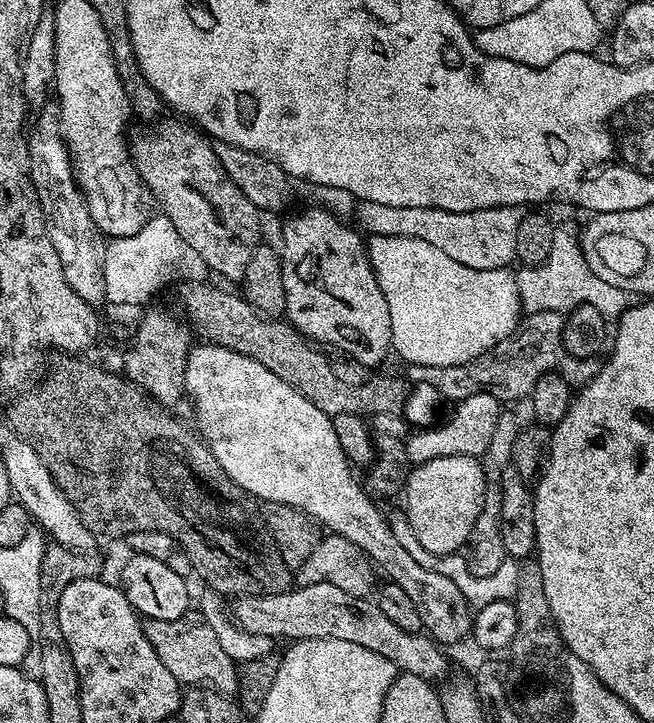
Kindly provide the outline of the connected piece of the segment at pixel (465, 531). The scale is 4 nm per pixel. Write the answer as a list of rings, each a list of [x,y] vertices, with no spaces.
[[[475,456],[438,457],[417,463],[408,473],[404,485],[404,498],[409,503],[406,524],[416,535],[416,540],[432,556],[448,556],[469,543],[480,509],[484,507],[484,467]]]

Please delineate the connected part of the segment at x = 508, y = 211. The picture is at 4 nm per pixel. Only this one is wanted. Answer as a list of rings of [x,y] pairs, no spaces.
[[[365,200],[359,201],[355,206],[357,207],[357,222],[355,223],[368,236],[422,238],[422,242],[430,242],[430,246],[454,258],[454,262],[462,262],[462,266],[470,266],[474,270],[508,268],[516,260],[518,222],[522,212],[519,207],[511,204],[501,208],[470,210],[469,212],[451,212],[422,206],[410,206],[409,208],[382,206],[382,202],[366,202]]]

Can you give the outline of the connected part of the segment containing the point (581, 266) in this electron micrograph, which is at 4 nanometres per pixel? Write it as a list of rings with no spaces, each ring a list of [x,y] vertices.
[[[568,224],[554,227],[554,242],[550,245],[550,254],[546,254],[541,264],[529,264],[521,267],[521,272],[515,273],[518,298],[525,313],[554,310],[567,314],[579,304],[589,304],[605,318],[619,318],[630,307],[630,294],[626,290],[602,282],[590,270],[577,236],[577,229],[572,229]]]

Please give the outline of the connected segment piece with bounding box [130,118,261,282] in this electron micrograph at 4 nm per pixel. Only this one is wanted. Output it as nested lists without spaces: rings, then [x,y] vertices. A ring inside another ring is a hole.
[[[160,118],[149,123],[133,140],[131,137],[130,159],[136,168],[136,173],[148,188],[148,193],[152,195],[159,211],[166,218],[170,218],[170,222],[174,222],[174,230],[178,230],[178,234],[182,234],[185,242],[200,255],[205,269],[212,271],[213,268],[218,275],[240,282],[246,270],[246,264],[258,245],[256,235],[260,232],[261,213],[252,205],[250,198],[246,198],[242,190],[238,190],[230,182],[220,166],[213,145],[199,131],[183,123],[175,124],[172,120],[164,119]]]

